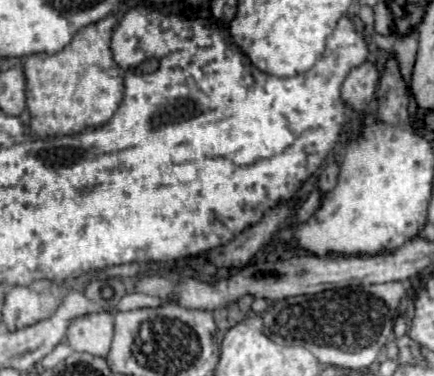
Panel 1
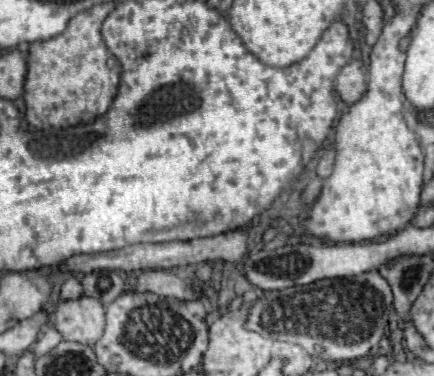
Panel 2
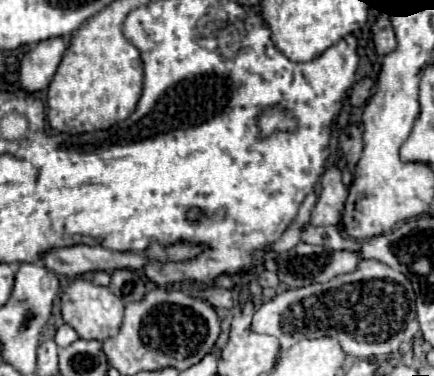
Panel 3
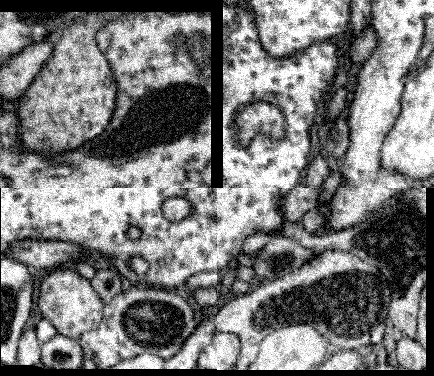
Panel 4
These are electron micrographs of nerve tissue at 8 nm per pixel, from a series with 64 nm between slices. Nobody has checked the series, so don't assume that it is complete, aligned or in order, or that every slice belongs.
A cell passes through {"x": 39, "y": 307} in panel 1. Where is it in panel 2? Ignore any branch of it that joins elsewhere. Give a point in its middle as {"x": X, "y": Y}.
{"x": 20, "y": 295}

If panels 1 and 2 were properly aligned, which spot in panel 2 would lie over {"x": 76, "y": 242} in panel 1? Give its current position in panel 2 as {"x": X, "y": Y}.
{"x": 69, "y": 231}

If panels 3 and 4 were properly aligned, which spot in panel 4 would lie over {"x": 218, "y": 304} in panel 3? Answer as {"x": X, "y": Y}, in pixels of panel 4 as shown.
{"x": 199, "y": 298}

